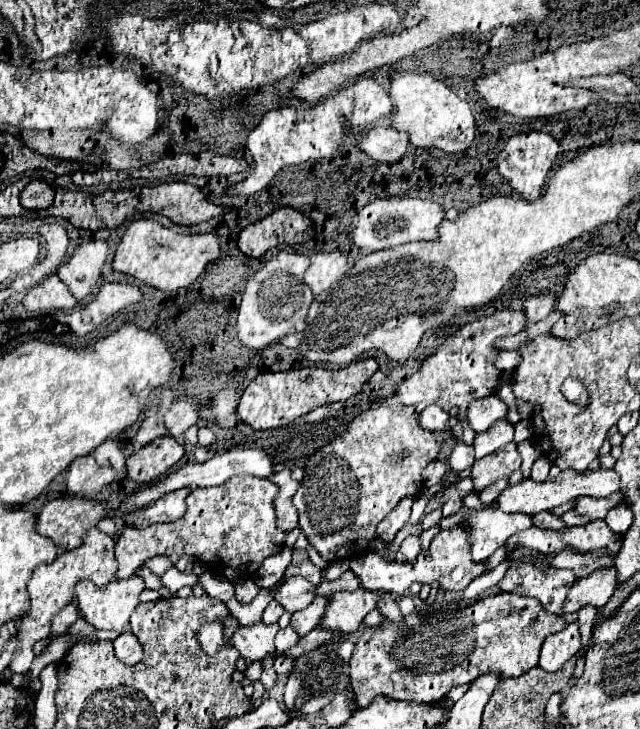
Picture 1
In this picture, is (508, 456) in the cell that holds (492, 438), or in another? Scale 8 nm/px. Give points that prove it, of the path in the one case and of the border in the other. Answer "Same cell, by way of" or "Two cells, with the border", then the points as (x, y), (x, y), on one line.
Two cells, with the border (476, 458), (482, 459), (483, 457), (493, 454), (495, 453), (495, 451), (502, 449), (505, 445), (508, 445), (509, 443), (513, 442)

